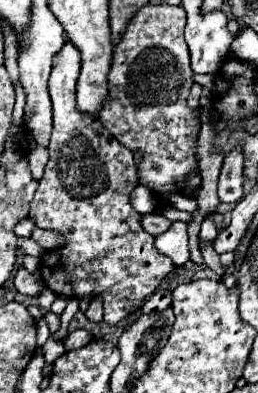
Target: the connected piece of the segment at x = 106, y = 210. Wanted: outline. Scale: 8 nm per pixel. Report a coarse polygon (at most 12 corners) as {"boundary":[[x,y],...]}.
{"boundary":[[53,56],[53,134],[29,216],[67,240],[47,288],[117,324],[175,270],[129,204],[133,152],[75,106]]}

